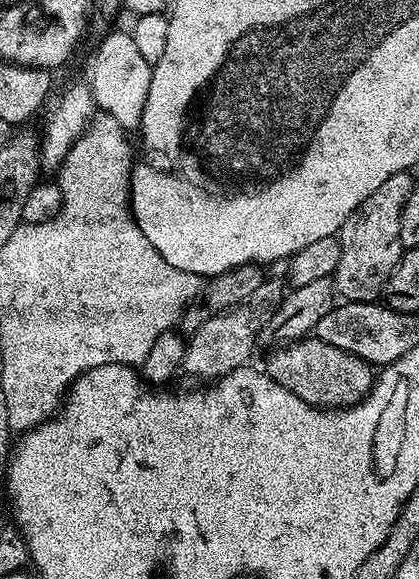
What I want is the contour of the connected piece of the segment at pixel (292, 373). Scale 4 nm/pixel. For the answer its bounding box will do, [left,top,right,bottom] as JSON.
[264,336,375,408]

